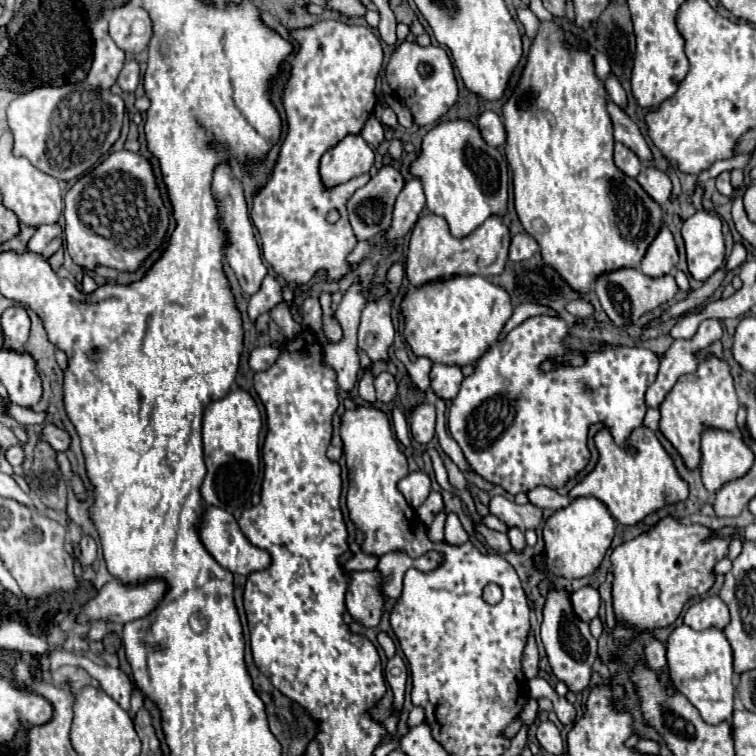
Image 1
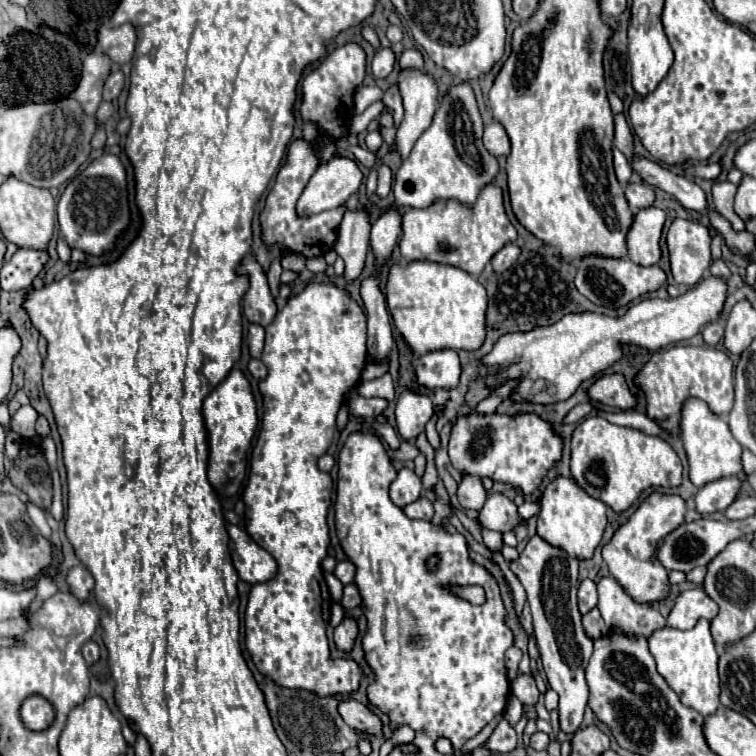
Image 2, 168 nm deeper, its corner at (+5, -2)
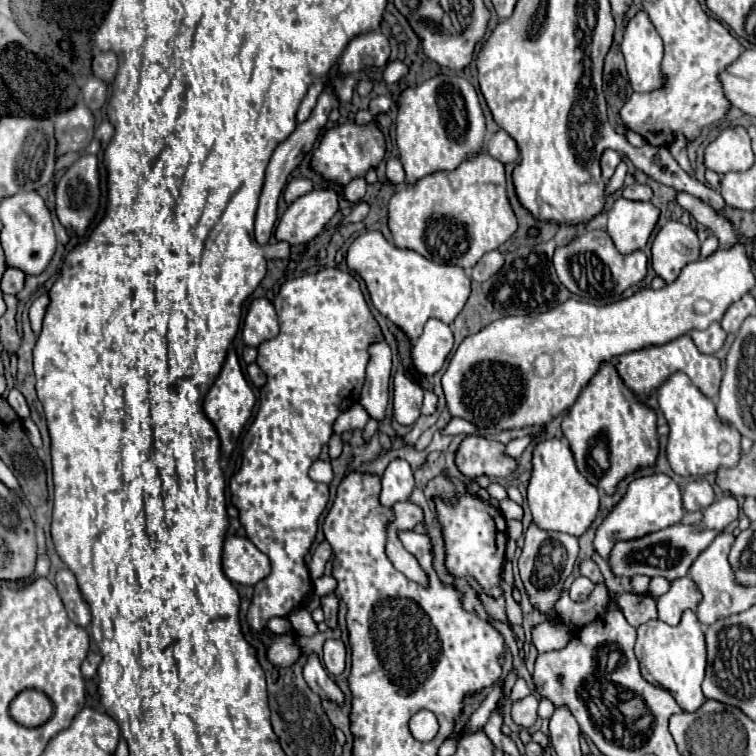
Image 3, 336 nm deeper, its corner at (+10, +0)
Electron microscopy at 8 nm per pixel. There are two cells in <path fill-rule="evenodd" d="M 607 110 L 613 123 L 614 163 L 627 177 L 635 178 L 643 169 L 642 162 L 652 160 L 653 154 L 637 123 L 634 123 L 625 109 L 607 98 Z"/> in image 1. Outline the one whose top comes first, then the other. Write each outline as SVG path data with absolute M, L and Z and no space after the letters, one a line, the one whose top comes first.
M607 98L607 110L610 120L613 123L613 136L615 142L622 143L629 147L638 155L641 161L649 161L653 159L653 154L637 123L629 117L625 109L619 107L612 99Z
M615 142L613 158L618 169L621 169L627 177L635 178L643 169L643 161L632 149L622 143Z

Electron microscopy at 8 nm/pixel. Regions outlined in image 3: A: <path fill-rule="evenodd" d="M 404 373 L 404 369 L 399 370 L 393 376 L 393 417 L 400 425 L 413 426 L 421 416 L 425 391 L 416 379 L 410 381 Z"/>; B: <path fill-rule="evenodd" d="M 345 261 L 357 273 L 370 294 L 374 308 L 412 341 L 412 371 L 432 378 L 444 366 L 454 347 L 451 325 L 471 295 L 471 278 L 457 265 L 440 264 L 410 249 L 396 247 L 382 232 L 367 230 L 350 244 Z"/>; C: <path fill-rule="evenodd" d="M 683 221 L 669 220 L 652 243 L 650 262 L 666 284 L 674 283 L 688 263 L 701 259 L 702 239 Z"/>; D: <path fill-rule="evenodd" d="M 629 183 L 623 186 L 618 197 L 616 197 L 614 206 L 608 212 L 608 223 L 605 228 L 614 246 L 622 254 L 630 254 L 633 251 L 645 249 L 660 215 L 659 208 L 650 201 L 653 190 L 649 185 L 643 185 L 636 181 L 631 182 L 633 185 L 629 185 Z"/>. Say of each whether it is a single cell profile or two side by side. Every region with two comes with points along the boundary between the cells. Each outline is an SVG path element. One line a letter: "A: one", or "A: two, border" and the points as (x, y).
A: one
B: two, border (450, 326), (442, 320), (431, 318), (423, 326), (422, 332), (412, 341)
C: one
D: two, border (619, 195), (632, 200), (649, 201)

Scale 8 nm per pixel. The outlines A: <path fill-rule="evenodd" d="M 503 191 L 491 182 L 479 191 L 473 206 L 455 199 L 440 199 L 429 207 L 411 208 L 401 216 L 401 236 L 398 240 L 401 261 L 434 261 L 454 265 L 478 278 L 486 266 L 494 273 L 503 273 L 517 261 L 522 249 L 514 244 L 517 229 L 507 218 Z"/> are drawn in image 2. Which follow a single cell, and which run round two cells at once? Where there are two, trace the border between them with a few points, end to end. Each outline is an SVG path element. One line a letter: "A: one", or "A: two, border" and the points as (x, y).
A: two, border (513, 242), (506, 243), (490, 259), (489, 264)

